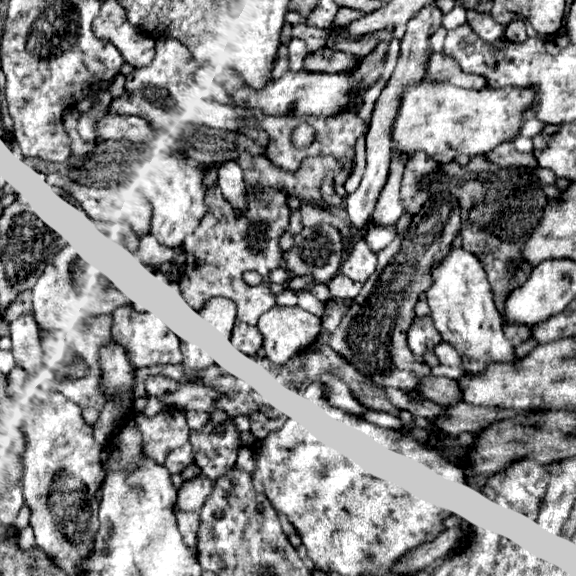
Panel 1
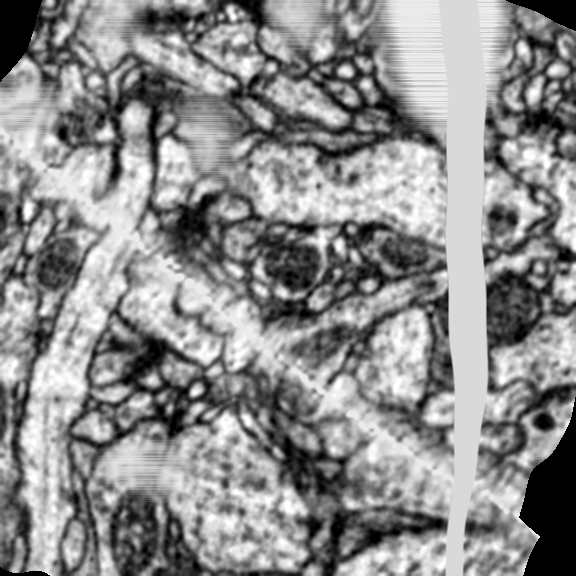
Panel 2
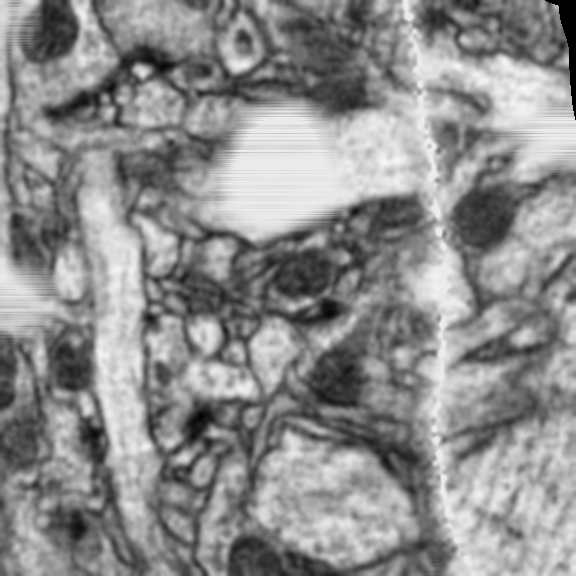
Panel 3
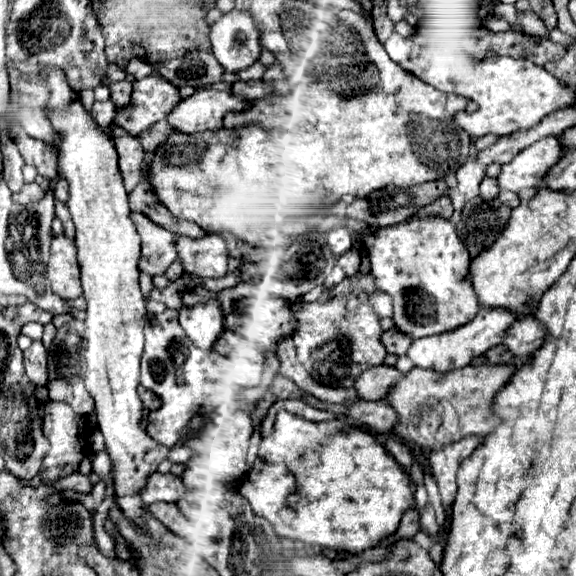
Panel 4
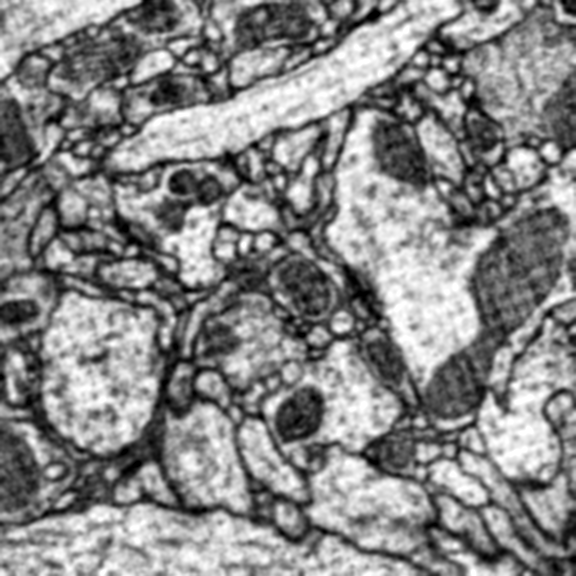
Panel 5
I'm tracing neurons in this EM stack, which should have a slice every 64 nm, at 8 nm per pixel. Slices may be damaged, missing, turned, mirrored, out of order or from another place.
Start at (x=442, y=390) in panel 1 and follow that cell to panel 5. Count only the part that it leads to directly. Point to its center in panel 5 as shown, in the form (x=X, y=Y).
(x=210, y=386)

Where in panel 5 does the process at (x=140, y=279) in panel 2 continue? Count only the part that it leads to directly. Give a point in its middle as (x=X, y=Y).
(x=181, y=217)

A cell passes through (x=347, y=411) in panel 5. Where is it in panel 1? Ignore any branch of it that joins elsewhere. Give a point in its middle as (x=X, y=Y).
(x=461, y=307)

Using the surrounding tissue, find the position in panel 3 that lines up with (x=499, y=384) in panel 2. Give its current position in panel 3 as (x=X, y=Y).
(x=515, y=282)

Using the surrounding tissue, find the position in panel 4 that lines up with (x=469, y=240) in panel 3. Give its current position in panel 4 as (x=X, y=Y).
(x=474, y=242)

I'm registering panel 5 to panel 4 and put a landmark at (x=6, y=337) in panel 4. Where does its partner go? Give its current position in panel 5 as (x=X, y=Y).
(x=174, y=29)

